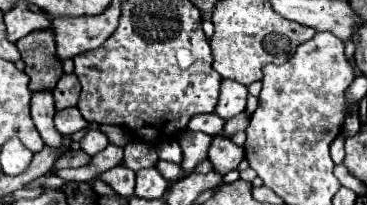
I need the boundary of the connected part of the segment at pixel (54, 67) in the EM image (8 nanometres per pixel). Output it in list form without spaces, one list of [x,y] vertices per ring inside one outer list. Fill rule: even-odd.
[[[52,27],[46,31],[32,31],[24,39],[16,41],[22,59],[26,63],[26,75],[30,77],[30,91],[54,89],[62,71],[62,61],[56,59],[56,41]]]

